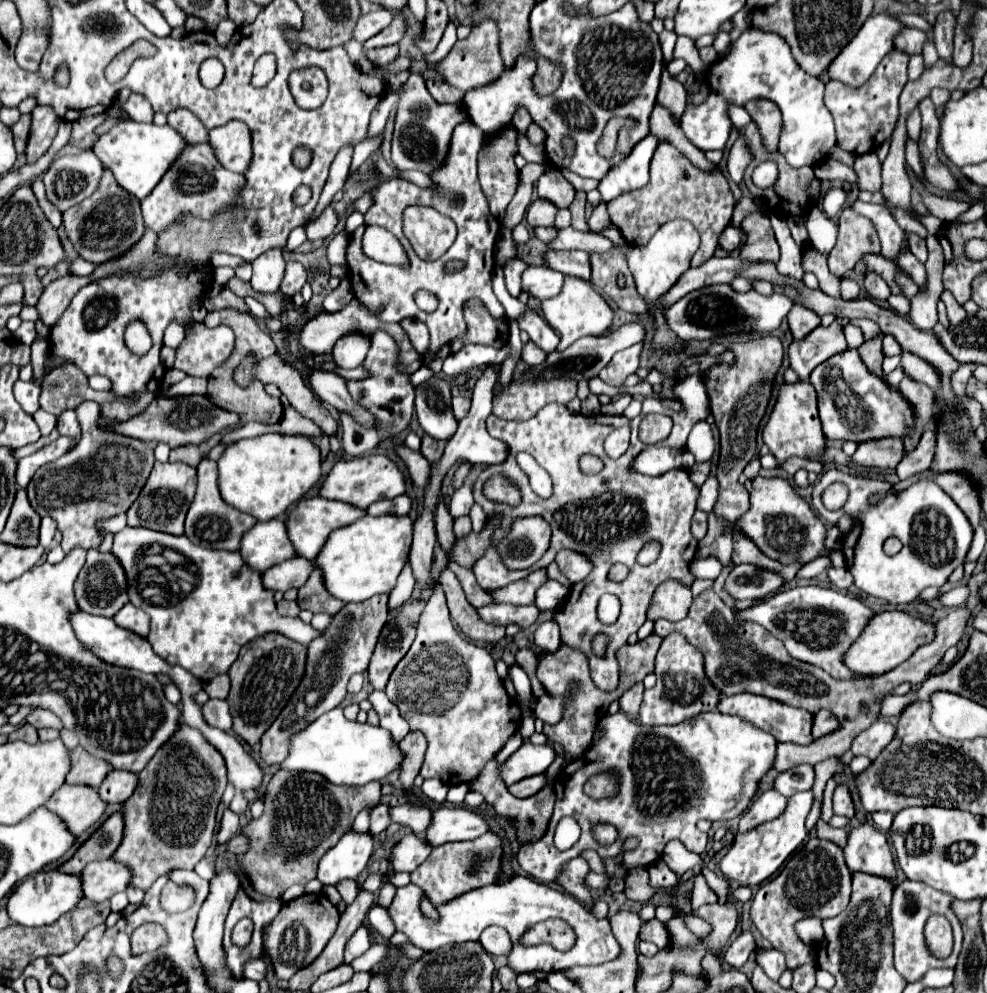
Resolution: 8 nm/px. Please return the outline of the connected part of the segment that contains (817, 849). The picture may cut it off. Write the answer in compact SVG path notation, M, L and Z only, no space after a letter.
M812 836L798 852L790 856L782 872L768 884L762 884L752 898L752 920L756 930L770 940L770 944L786 954L786 964L794 970L800 964L814 962L812 947L804 944L796 932L794 924L802 918L832 918L838 916L850 902L850 870L844 862L842 848L830 840Z

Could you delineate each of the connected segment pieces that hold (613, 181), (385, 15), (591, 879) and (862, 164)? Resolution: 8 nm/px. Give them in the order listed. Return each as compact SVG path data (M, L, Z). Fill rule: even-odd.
M646 136L620 164L616 164L616 168L612 168L612 172L608 172L608 176L604 176L604 180L598 182L598 192L604 202L624 192L640 190L648 182L648 166L658 142L656 136Z
M384 8L376 10L376 12L362 14L358 18L358 22L356 22L352 38L358 40L358 42L364 42L364 40L376 36L380 30L384 30L390 22L392 22L392 14L388 10L384 10Z
M590 871L586 876L586 885L593 889L606 890L611 878L607 874Z
M868 152L864 156L856 158L854 170L858 174L858 188L868 190L868 192L878 192L880 190L880 162L876 152Z

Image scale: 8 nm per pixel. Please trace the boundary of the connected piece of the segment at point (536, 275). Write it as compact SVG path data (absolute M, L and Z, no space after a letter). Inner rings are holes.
M528 266L522 274L522 290L538 300L556 296L556 292L562 288L562 282L564 274L544 266Z

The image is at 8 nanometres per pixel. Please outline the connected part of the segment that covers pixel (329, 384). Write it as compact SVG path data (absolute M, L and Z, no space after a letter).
M310 370L308 374L308 382L312 386L312 390L316 392L316 396L328 404L332 404L336 410L346 410L350 412L360 424L372 426L372 414L368 410L364 410L362 406L354 404L348 390L346 390L346 380L342 376L336 374L328 374L322 370Z

